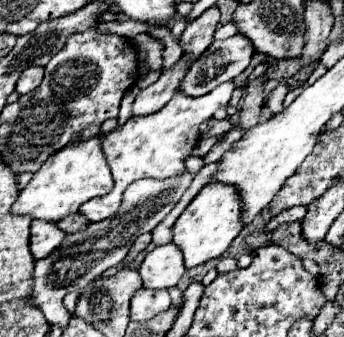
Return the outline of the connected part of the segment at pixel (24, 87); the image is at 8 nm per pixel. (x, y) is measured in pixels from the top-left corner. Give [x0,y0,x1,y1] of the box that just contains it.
[16,66,44,94]

